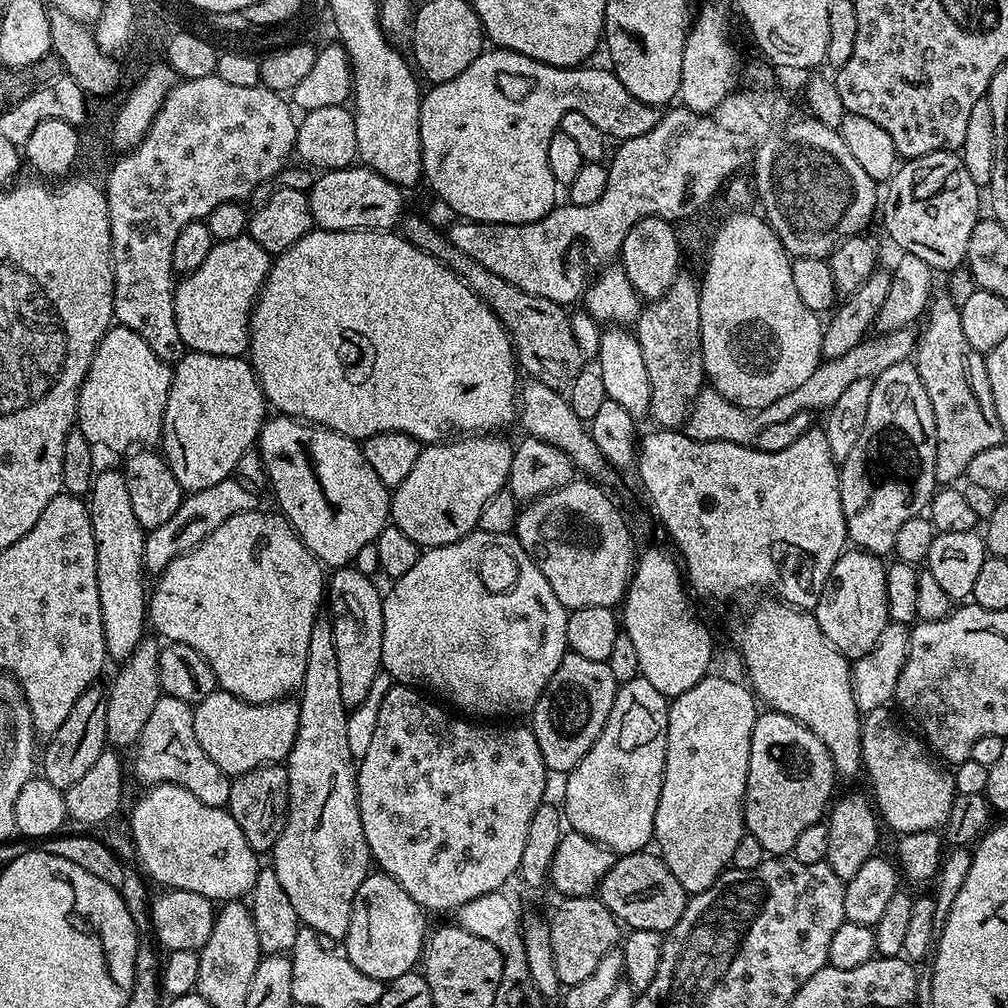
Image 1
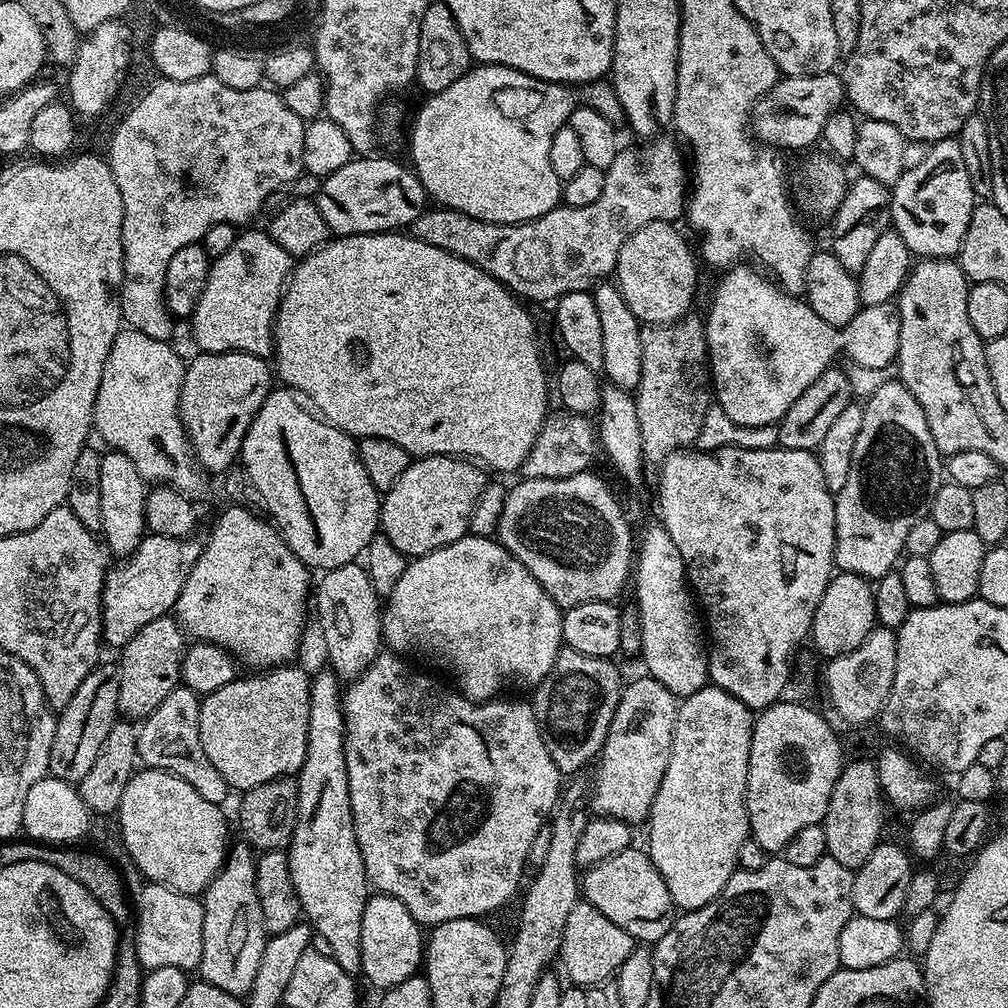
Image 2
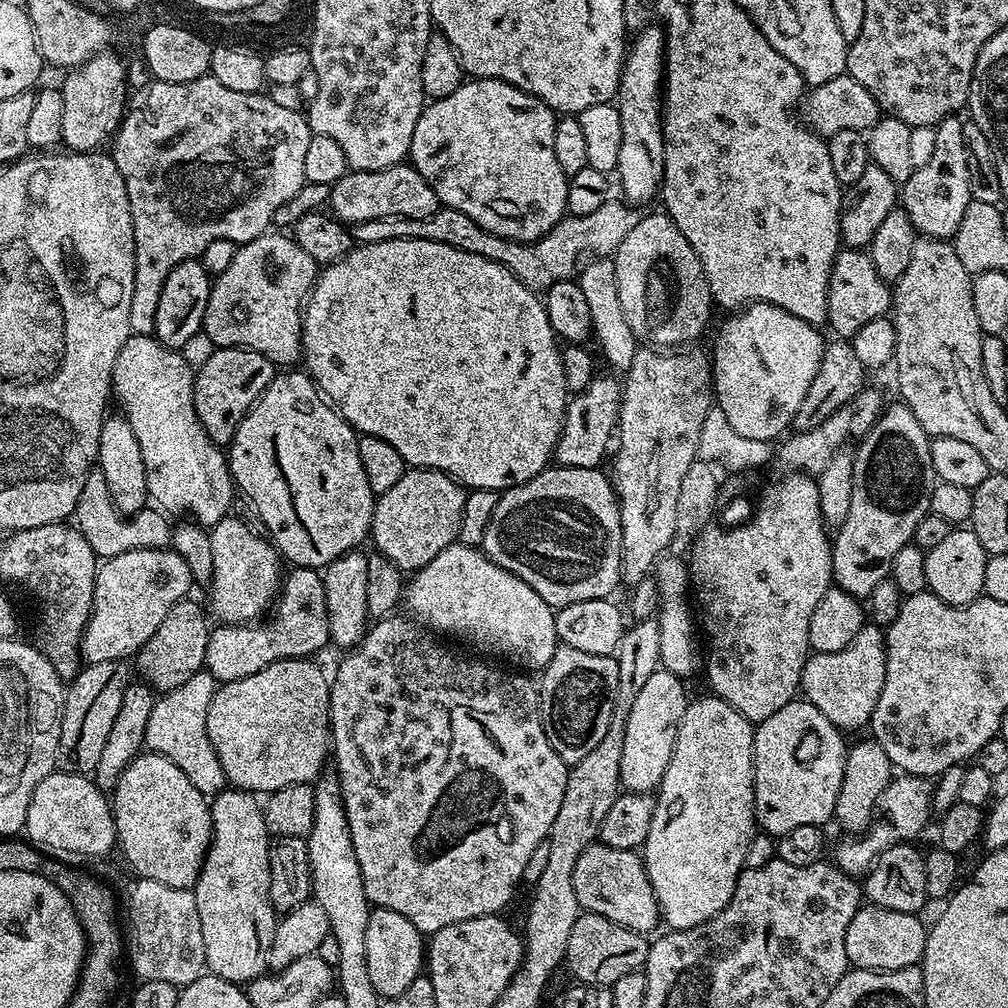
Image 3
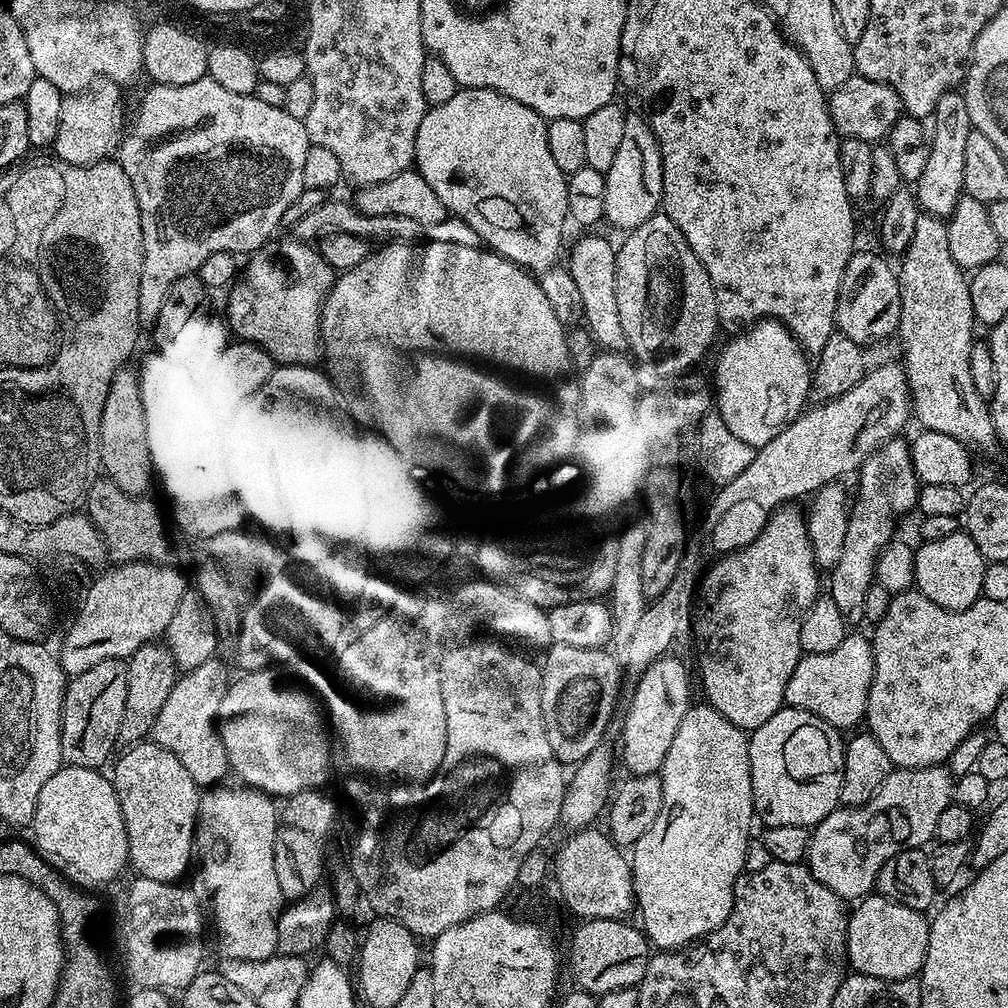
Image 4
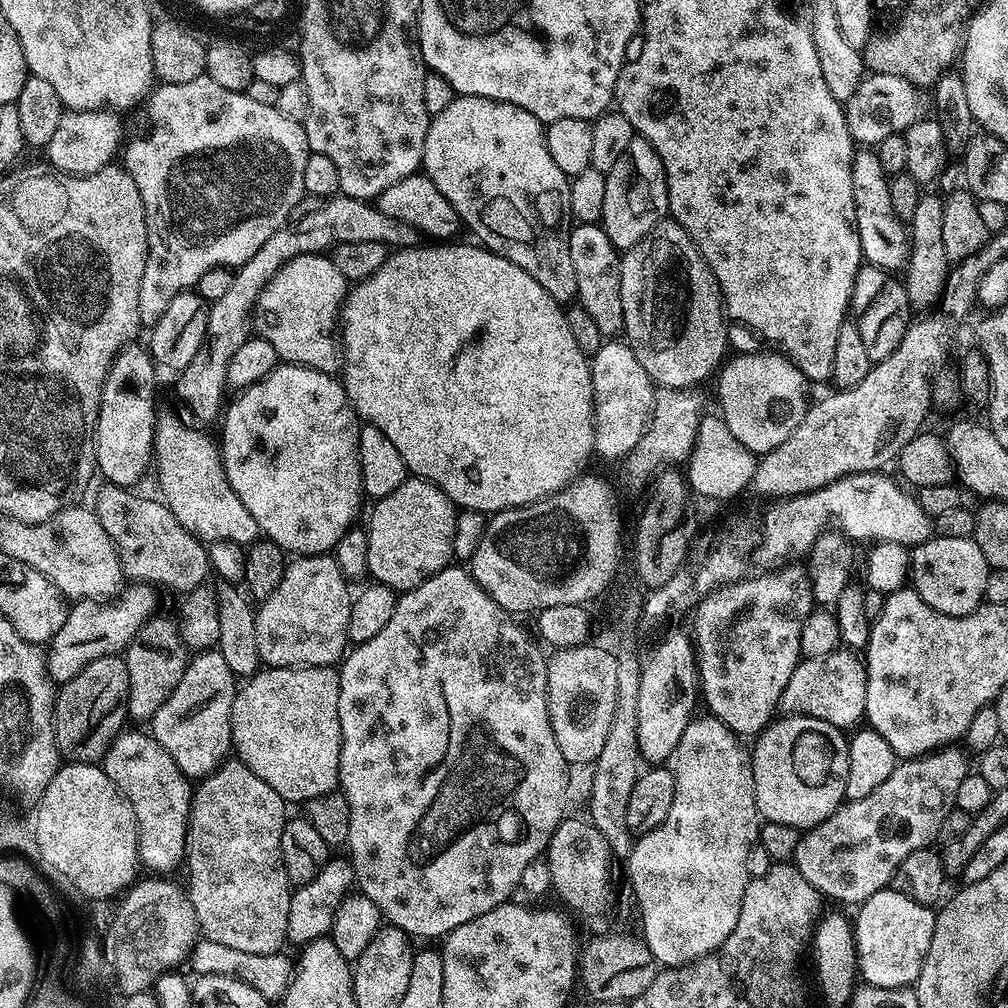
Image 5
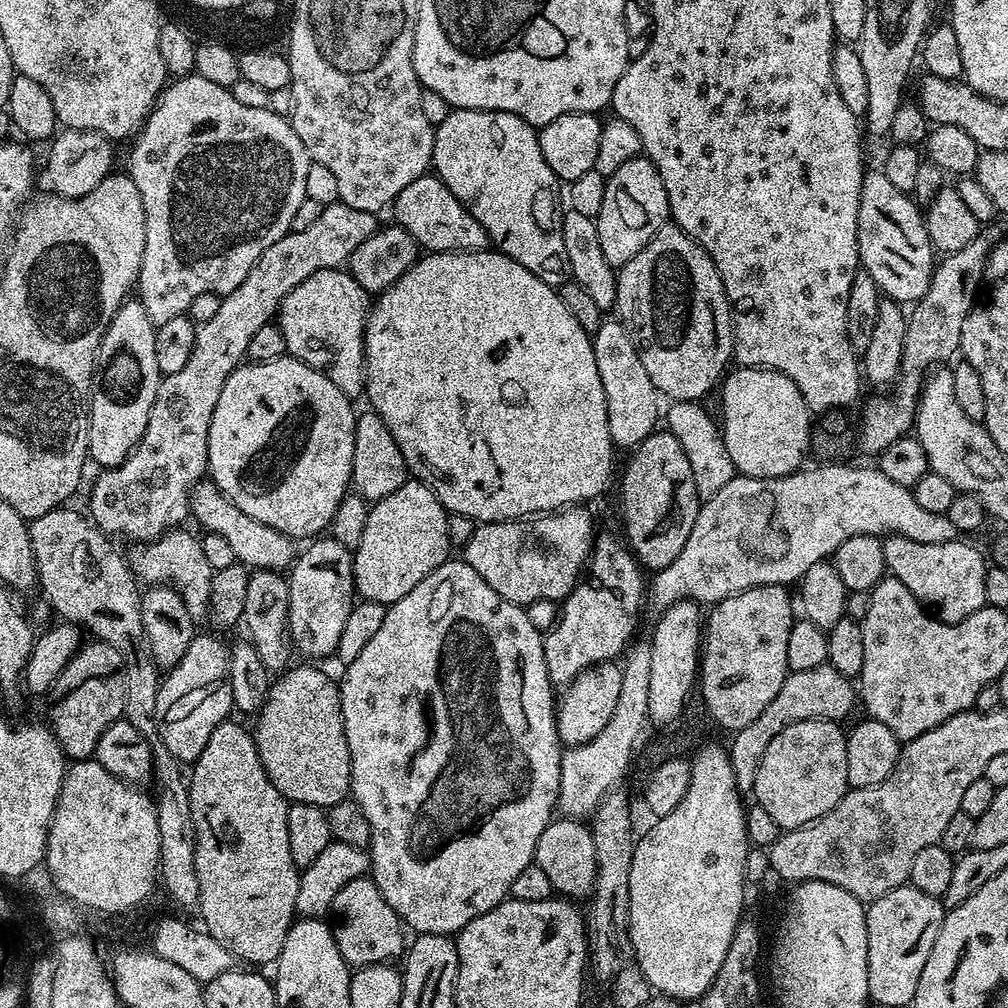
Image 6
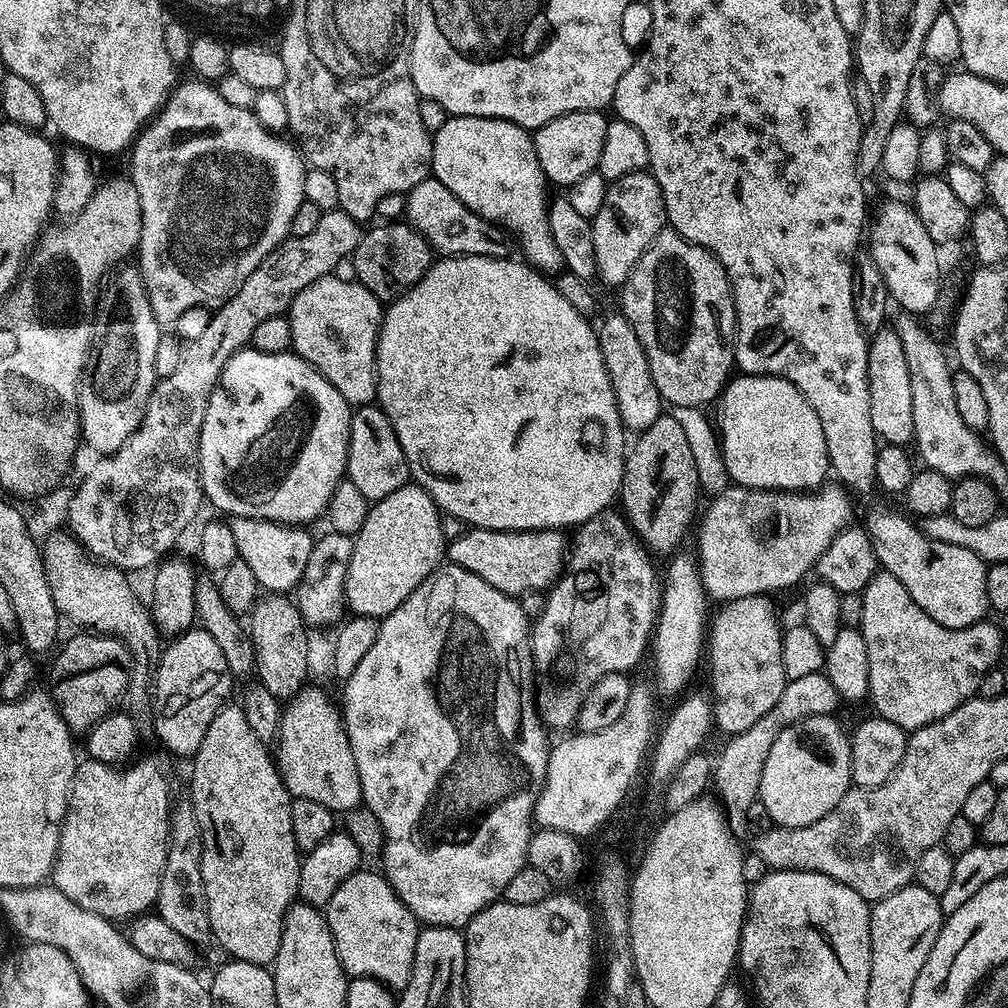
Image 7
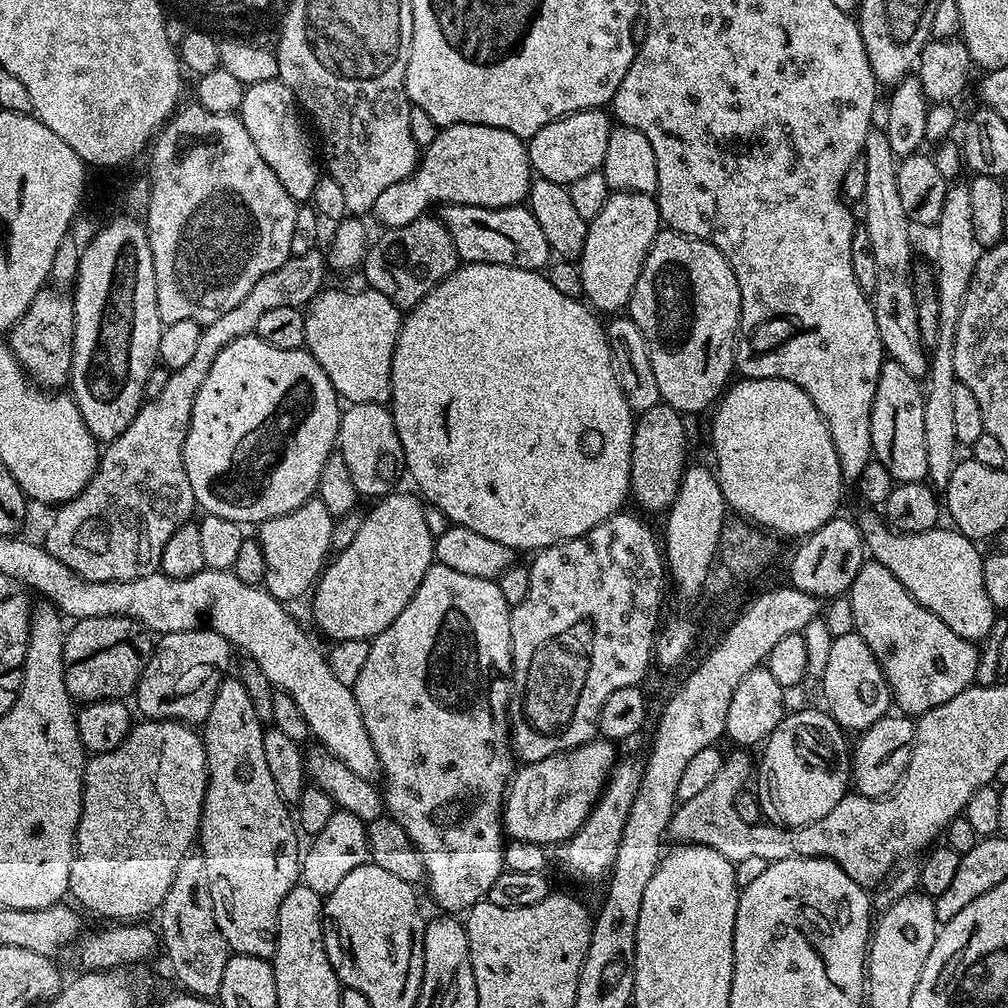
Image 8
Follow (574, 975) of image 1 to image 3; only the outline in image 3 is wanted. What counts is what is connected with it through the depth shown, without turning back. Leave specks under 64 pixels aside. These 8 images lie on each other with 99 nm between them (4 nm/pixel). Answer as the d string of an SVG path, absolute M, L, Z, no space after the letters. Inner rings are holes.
M584 912L581 916L574 922L574 930L570 930L570 942L568 943L568 954L566 957L567 967L572 967L572 972L577 976L579 983L584 986L611 986L614 982L618 982L618 978L622 978L622 974L630 974L631 972L641 971L648 957L648 946L649 941L645 939L641 933L630 930L626 926L618 926L614 922L610 922L610 918L602 918L598 914L593 912Z

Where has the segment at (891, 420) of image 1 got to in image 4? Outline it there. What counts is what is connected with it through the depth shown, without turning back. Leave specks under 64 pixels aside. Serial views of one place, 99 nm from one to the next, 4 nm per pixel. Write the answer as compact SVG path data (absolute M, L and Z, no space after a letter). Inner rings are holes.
M904 438L888 440L881 448L869 451L865 455L863 464L858 469L860 476L860 497L855 497L854 505L851 507L846 526L846 546L842 550L842 558L830 569L832 576L832 589L830 595L832 600L842 610L842 614L849 621L860 620L864 614L864 603L866 602L866 590L876 579L876 563L880 552L887 544L892 543L896 532L896 519L904 516L908 511L917 507L920 498L920 479L916 476L916 461L912 458L912 449L909 441Z

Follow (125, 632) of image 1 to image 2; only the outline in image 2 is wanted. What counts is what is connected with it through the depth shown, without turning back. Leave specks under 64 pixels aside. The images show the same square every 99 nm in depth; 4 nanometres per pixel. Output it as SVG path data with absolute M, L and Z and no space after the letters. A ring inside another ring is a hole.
M108 450L101 455L100 465L100 496L102 497L102 533L103 543L107 551L112 552L116 558L127 558L132 555L141 540L146 535L146 525L144 523L144 497L146 495L146 481L142 474L138 474L138 469L134 467L134 462L126 458L126 454L115 450Z

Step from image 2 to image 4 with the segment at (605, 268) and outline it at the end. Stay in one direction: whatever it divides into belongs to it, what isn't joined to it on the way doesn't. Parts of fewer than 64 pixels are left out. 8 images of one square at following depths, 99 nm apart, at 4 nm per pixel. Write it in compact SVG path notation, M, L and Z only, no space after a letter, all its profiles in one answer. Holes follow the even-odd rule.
M332 198L325 199L324 204L318 206L318 210L306 214L306 218L302 218L302 222L295 224L294 236L295 239L301 242L312 242L329 230L342 234L354 234L376 246L390 243L414 244L430 240L434 242L454 242L454 246L470 246L471 248L479 248L482 244L478 234L474 234L474 230L470 230L470 226L466 226L466 222L462 222L454 215L449 215L442 222L423 224L422 222L414 222L414 218L398 218L390 214L367 216L357 210L355 203L335 204Z

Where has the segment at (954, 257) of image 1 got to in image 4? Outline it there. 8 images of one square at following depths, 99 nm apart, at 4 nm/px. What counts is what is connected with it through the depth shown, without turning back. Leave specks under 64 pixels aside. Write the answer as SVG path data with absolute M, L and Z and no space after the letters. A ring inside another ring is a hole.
M953 90L942 94L942 98L938 98L936 103L936 111L930 117L930 123L932 123L932 128L930 124L931 146L926 169L916 181L914 193L921 211L927 215L946 218L952 214L954 206L963 193L963 155L966 152L969 134L974 131L970 122L970 110L966 110L963 91Z

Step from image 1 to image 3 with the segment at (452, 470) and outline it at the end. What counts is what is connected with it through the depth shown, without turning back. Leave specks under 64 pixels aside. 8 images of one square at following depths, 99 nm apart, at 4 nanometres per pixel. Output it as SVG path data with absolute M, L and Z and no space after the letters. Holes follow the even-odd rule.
M412 468L405 471L402 478L398 478L398 482L394 482L394 486L390 486L390 490L379 493L378 499L375 501L372 510L372 531L370 533L371 543L376 543L375 551L387 558L390 562L394 562L405 574L415 574L422 566L426 566L426 562L430 562L430 558L434 558L434 554L438 554L442 550L446 550L446 546L457 543L460 535L460 523L462 522L462 510L464 509L464 498L466 492L461 485L457 484L452 477L447 476L445 472L435 472L433 468Z

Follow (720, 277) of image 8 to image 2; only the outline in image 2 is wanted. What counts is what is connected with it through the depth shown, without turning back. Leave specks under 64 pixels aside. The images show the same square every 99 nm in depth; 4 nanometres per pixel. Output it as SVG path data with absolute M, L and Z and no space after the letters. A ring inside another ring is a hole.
M666 220L650 222L630 234L618 254L614 280L641 325L663 326L693 311L698 256L676 227Z

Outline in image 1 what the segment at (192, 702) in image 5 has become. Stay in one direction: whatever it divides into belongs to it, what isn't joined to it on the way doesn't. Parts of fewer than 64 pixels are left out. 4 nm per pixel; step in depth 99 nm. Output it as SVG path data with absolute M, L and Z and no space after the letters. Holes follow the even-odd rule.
M161 695L158 706L150 714L146 727L142 729L140 741L134 745L136 752L136 776L144 786L157 784L177 784L188 788L198 802L206 802L206 806L225 807L230 798L232 780L210 758L206 758L206 750L198 746L198 738L194 735L193 705L182 702L182 698Z

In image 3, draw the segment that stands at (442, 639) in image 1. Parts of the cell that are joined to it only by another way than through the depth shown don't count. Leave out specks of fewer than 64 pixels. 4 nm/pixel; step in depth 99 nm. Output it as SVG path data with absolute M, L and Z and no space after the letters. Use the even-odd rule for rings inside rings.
M462 543L446 546L426 566L422 566L407 581L406 608L419 623L433 633L445 632L448 636L457 636L468 644L473 644L480 652L488 656L497 656L500 660L509 660L509 665L520 670L536 668L543 670L556 653L556 612L522 578L510 570L495 564L480 548L471 548Z

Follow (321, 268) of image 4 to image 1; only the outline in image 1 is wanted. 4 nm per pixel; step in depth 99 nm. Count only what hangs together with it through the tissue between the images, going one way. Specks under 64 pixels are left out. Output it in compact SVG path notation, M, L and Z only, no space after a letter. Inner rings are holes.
M247 234L213 243L206 262L187 273L172 293L174 318L185 349L202 354L244 356L248 350L248 330L252 305L272 268L273 257Z

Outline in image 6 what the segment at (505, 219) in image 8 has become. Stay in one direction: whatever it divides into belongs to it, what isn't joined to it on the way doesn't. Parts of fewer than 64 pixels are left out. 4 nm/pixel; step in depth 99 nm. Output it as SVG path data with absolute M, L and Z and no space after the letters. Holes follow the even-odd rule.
M425 174L414 178L394 202L396 208L395 223L404 228L417 245L428 252L474 252L489 247L490 241L486 230L472 217L450 194L448 187L435 174Z

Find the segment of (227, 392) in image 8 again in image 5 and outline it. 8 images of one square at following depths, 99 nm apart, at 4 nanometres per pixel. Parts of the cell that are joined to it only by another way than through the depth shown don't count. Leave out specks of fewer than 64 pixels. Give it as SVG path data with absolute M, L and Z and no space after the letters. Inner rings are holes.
M281 363L273 372L268 373L263 380L251 384L249 388L243 389L240 396L232 405L227 405L223 413L224 420L224 444L222 440L222 455L224 458L224 469L230 486L234 486L234 494L242 498L242 506L254 514L254 522L258 522L261 533L269 541L276 544L277 549L290 554L303 554L314 556L317 554L328 554L335 549L336 543L342 538L342 534L353 525L356 511L360 508L362 501L362 489L360 487L360 429L355 408L344 393L344 385L335 375L327 372L319 372L313 368L302 368L298 364Z

